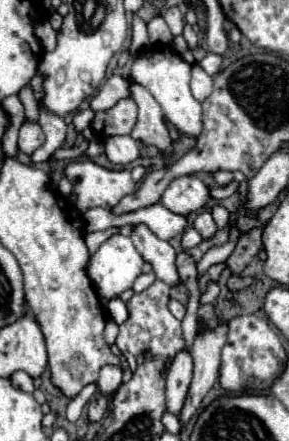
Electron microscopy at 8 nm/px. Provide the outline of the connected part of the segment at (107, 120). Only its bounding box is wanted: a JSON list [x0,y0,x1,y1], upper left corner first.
[91,99,137,137]

